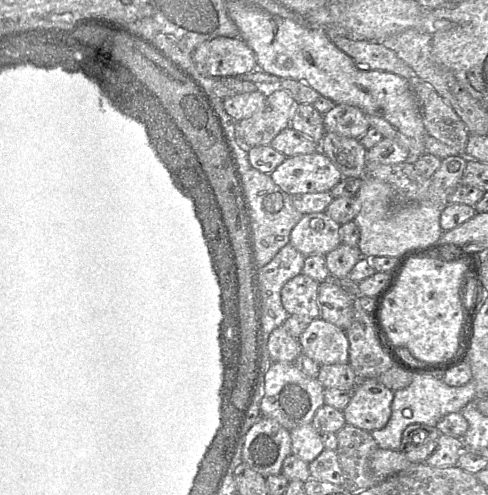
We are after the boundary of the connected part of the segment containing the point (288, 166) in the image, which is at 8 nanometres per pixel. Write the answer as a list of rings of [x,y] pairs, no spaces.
[[[320,150],[287,157],[270,175],[290,195],[330,192],[342,179],[339,169]]]

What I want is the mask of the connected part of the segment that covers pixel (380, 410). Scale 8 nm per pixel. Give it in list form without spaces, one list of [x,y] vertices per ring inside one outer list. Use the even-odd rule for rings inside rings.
[[[359,379],[351,400],[343,409],[345,422],[368,432],[383,428],[391,415],[393,397],[394,391],[377,379]]]

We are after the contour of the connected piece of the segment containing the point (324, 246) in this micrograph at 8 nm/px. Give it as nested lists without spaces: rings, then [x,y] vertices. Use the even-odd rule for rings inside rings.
[[[325,212],[303,214],[290,233],[289,243],[306,257],[326,255],[341,244],[340,226]]]

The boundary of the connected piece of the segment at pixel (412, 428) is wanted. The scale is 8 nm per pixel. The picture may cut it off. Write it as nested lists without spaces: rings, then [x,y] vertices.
[[[410,424],[402,433],[399,450],[411,463],[424,462],[435,450],[440,435],[436,426]]]

